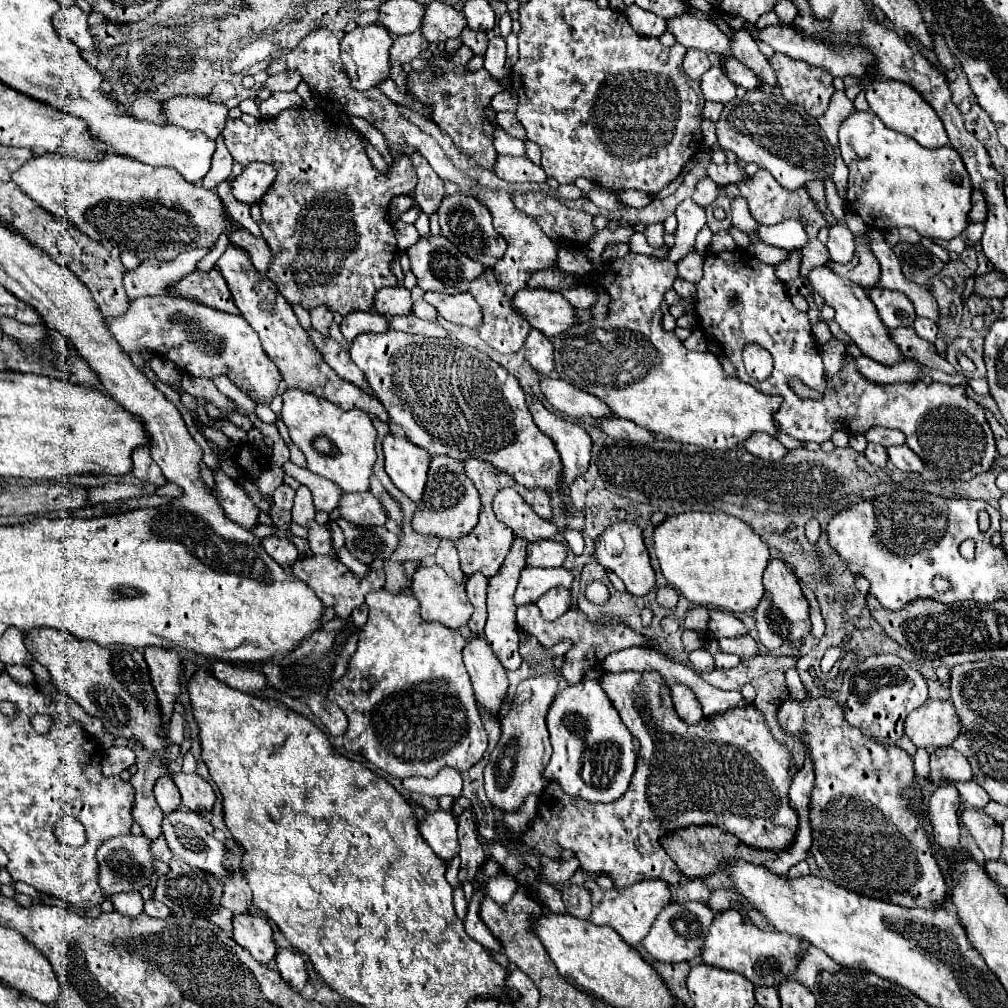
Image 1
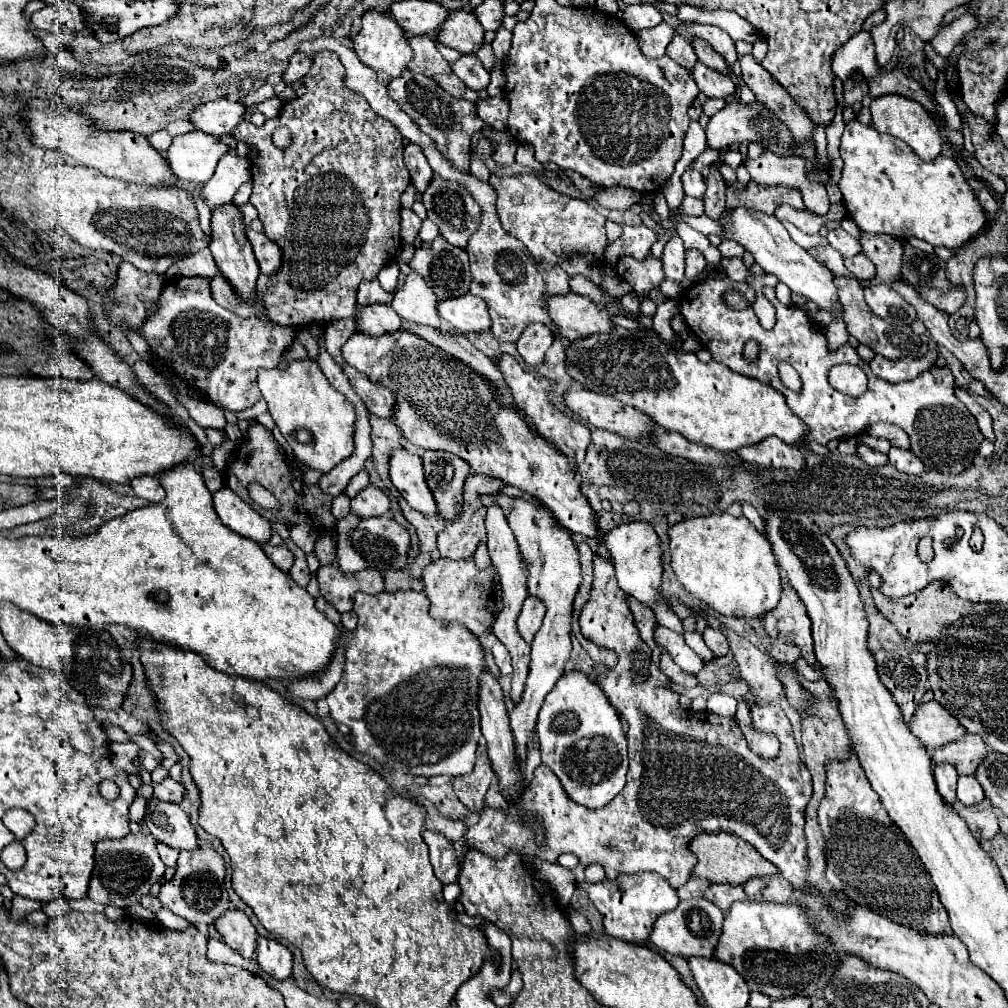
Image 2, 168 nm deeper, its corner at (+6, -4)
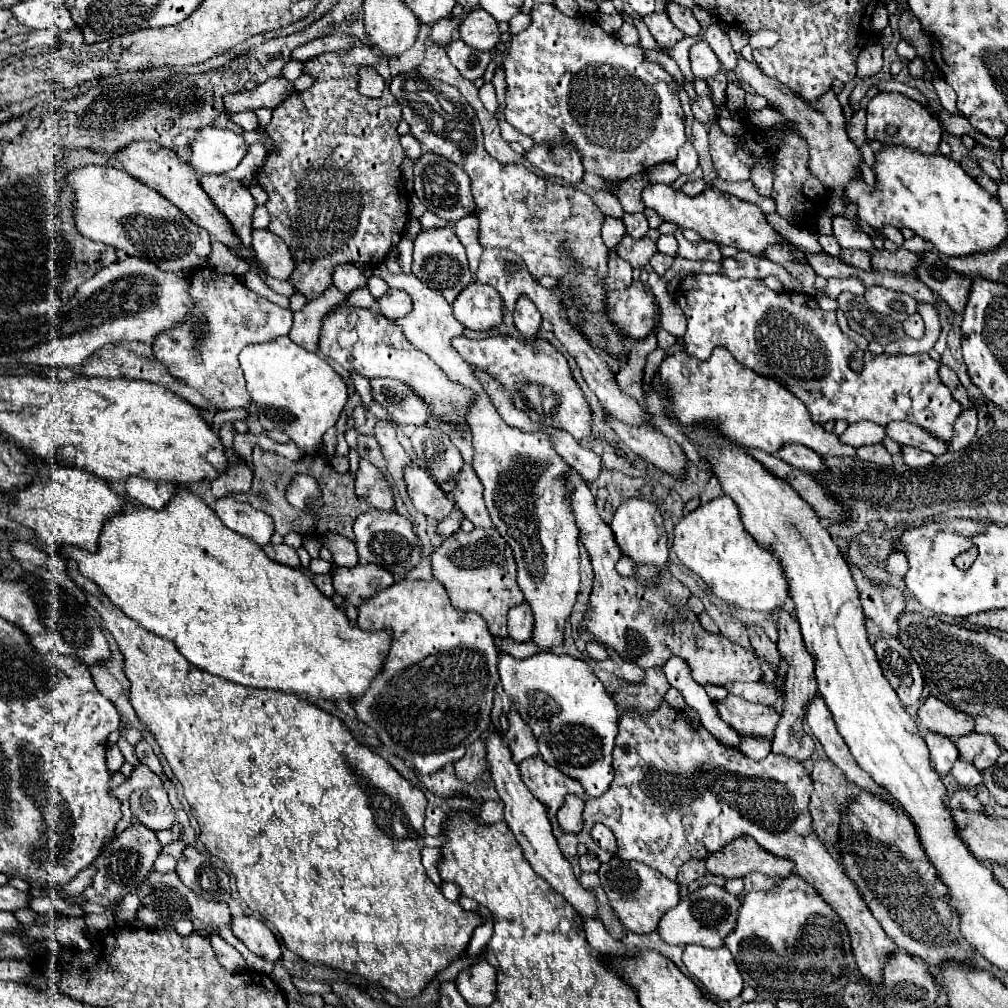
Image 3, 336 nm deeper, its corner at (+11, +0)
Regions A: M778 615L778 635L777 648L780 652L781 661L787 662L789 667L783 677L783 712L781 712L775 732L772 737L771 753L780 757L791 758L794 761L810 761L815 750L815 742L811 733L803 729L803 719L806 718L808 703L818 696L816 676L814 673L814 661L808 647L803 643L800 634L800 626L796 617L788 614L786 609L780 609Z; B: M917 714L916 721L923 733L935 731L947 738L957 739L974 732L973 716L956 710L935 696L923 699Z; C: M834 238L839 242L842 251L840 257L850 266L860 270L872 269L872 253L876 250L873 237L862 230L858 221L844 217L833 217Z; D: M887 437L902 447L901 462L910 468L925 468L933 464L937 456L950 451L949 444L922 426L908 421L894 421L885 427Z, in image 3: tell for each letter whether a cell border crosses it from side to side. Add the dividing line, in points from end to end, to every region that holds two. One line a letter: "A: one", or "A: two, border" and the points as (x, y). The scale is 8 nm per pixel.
A: one
B: one
C: two, border (842, 249), (862, 249), (871, 253)
D: two, border (901, 446), (919, 447), (930, 451), (936, 456)

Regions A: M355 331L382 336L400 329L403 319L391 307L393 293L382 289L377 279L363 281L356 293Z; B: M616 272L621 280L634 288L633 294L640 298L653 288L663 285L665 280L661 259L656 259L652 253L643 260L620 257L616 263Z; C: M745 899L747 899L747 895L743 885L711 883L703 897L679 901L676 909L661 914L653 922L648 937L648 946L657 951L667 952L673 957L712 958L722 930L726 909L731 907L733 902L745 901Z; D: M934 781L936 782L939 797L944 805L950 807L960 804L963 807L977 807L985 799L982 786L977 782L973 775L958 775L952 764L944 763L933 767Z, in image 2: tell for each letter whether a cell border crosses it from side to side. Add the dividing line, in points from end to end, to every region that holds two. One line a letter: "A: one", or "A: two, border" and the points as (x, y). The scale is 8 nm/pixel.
A: two, border (390, 305), (376, 303), (358, 307)
B: one
C: two, border (703, 897), (714, 904), (725, 910)
D: two, border (959, 775), (956, 778), (956, 800), (958, 803)

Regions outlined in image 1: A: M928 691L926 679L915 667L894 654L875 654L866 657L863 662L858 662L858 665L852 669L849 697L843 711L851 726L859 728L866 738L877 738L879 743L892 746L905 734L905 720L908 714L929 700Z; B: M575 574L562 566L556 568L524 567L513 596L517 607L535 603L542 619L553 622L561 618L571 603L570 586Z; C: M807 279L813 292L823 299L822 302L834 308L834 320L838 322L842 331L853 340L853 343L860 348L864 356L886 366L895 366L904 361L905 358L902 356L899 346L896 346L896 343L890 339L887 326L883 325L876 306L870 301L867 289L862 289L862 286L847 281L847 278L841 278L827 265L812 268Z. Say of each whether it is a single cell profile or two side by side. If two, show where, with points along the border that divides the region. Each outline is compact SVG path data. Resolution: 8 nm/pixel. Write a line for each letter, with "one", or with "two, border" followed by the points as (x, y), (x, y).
A: one
B: two, border (568, 589), (563, 585), (555, 585), (545, 591), (534, 602)
C: one

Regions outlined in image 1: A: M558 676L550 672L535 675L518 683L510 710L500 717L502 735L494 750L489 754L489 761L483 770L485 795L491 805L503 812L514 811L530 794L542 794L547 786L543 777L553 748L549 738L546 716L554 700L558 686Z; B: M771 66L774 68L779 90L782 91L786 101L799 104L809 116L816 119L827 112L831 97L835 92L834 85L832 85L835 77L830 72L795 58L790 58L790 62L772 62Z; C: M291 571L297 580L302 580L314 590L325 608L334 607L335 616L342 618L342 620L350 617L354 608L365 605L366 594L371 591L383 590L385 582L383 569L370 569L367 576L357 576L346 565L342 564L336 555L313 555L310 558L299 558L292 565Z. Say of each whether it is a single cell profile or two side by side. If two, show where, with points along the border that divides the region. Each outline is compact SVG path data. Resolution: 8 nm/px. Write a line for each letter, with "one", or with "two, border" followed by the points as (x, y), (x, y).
A: one
B: one
C: one

